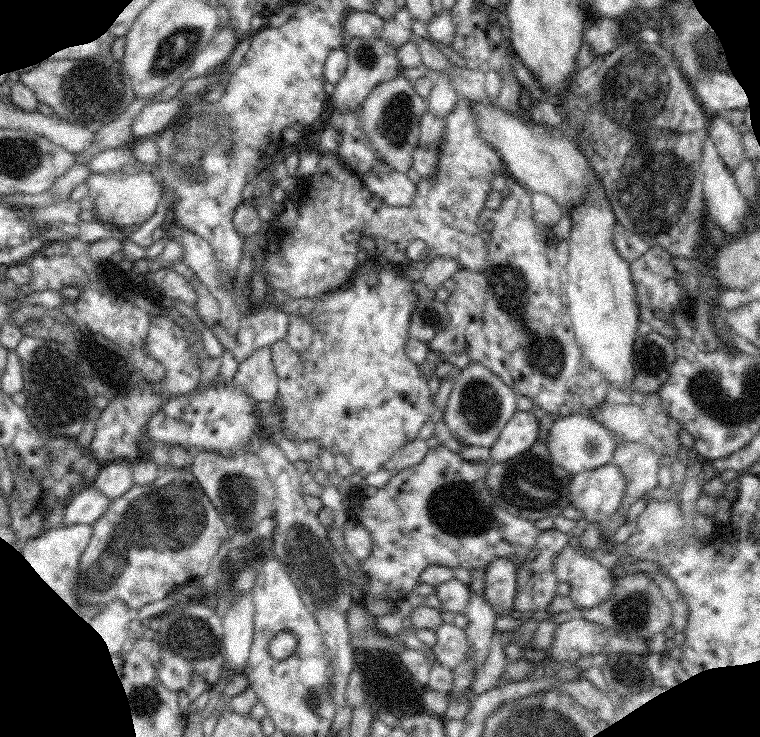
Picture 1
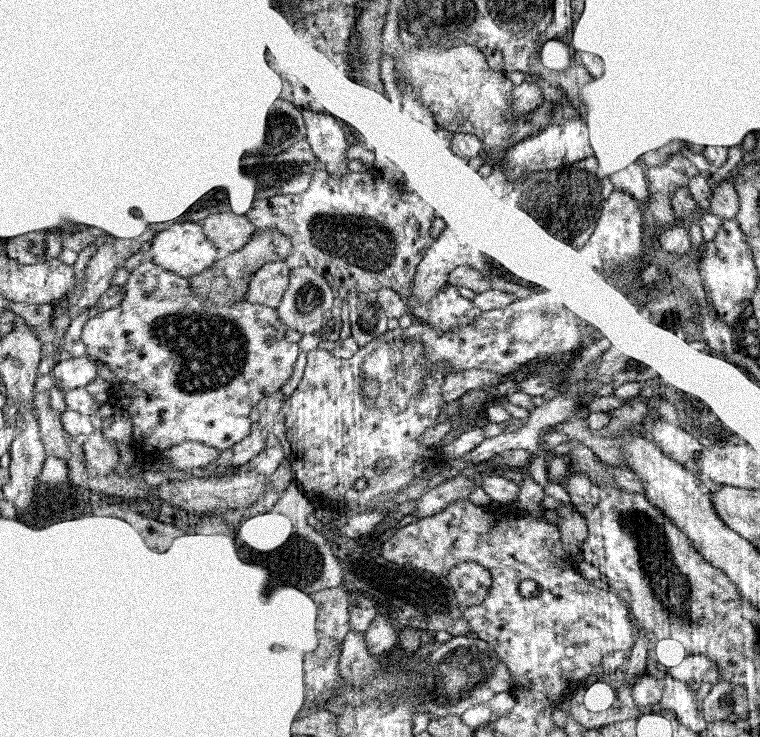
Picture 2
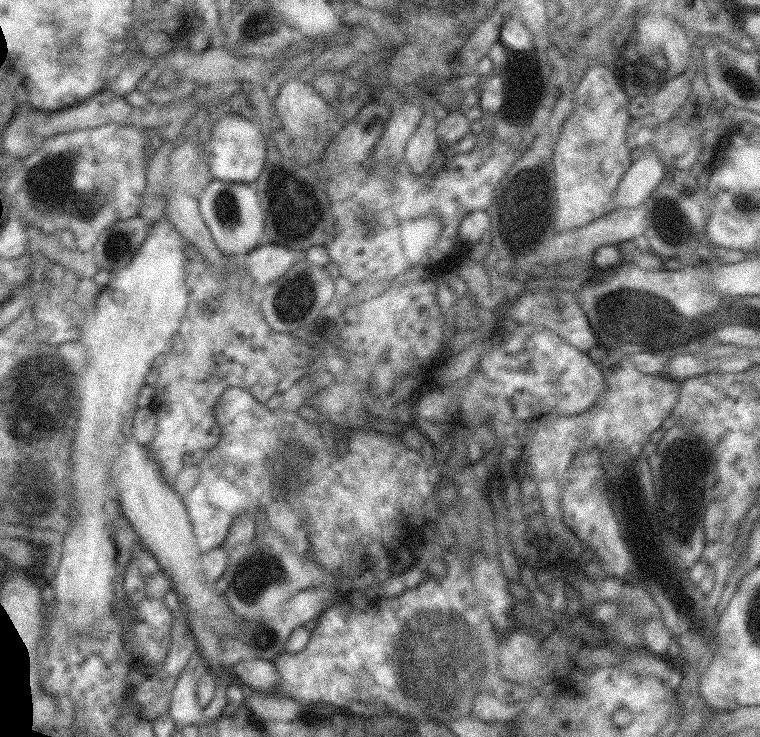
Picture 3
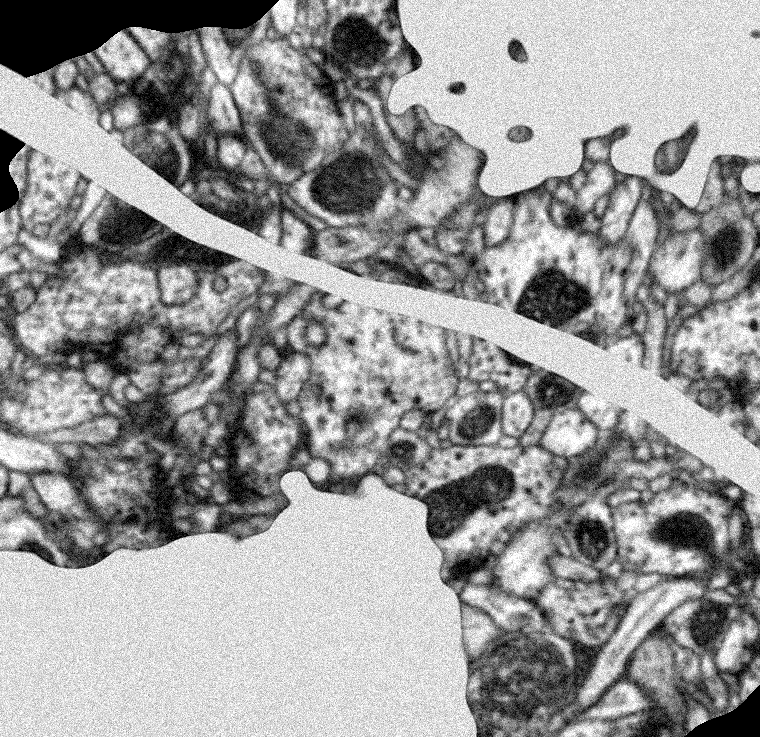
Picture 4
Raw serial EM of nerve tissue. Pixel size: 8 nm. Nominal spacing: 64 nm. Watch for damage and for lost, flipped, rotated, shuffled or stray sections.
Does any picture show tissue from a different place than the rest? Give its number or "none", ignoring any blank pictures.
none

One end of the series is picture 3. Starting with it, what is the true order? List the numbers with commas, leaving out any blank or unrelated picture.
3, 1, 4, 2

